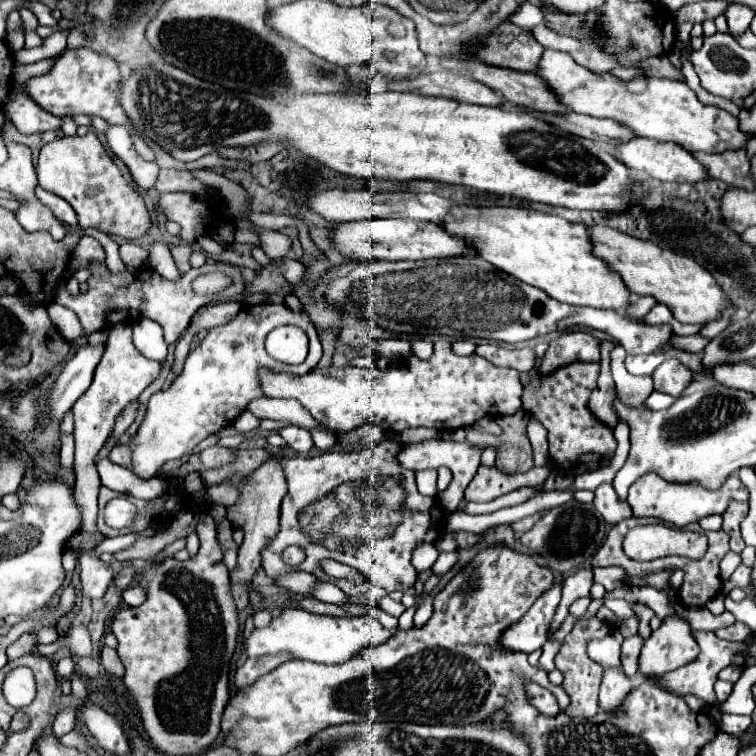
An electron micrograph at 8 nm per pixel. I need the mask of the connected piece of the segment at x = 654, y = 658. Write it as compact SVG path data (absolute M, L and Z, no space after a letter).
M677 615L667 617L645 641L639 655L639 673L645 679L659 679L693 661L697 653L699 645L691 637L691 627Z

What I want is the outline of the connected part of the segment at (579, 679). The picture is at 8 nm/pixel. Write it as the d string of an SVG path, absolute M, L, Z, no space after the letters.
M587 619L583 623L577 623L573 627L573 631L565 637L565 641L563 641L563 645L561 645L561 649L555 657L555 665L565 677L563 689L571 699L571 703L567 707L567 715L571 715L571 717L593 717L597 713L595 695L599 693L604 670L599 664L589 661L589 657L585 653L585 645L593 637L605 637L609 633L611 633L611 627L607 623L601 623L601 621L595 621L595 619Z

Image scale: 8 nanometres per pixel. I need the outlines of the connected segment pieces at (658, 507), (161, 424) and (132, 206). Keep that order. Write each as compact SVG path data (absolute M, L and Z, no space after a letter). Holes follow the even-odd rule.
M647 473L645 477L639 477L629 487L627 499L629 499L629 505L631 505L635 517L655 517L661 521L669 521L681 529L689 523L699 523L703 517L709 517L715 513L725 513L729 501L749 501L749 491L741 483L741 479L735 475L727 477L725 485L721 485L719 489L705 489L697 481L677 483L677 481L667 481L667 479L659 477L657 473Z
M253 305L243 307L241 313L227 325L213 327L205 339L189 353L185 369L167 391L159 391L149 399L147 415L133 437L133 463L131 469L141 479L151 479L157 469L169 461L190 455L193 449L209 435L225 429L251 399L261 397L257 379L259 367L271 367L281 373L305 375L321 359L321 345L315 345L317 333L309 319L307 309L293 311L287 305ZM297 325L309 335L309 355L301 365L285 365L269 357L265 351L265 337L273 327Z
M93 131L85 137L75 135L47 143L37 161L37 179L43 189L57 193L75 209L81 229L95 227L107 235L135 241L145 237L153 225L143 195L121 175Z

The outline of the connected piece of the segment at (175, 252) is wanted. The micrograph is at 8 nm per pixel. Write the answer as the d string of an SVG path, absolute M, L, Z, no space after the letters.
M177 245L177 247L173 247L171 249L171 255L173 255L173 259L175 259L175 265L177 265L177 269L181 271L181 273L187 273L189 271L189 257L191 257L191 253L193 253L193 245Z

